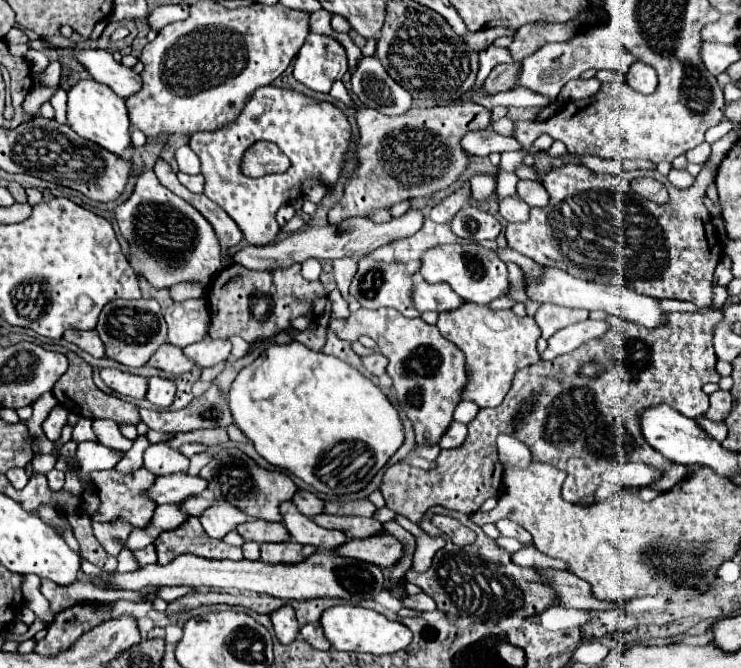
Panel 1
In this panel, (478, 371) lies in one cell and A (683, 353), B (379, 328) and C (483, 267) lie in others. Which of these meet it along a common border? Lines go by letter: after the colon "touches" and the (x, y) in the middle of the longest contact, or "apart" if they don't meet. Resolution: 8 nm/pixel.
A: touches (510, 387)
B: touches (452, 342)
C: touches (476, 303)

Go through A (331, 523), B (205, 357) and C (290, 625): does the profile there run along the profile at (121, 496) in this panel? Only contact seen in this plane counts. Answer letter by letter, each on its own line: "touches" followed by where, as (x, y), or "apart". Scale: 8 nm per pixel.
A: apart
B: apart
C: apart

